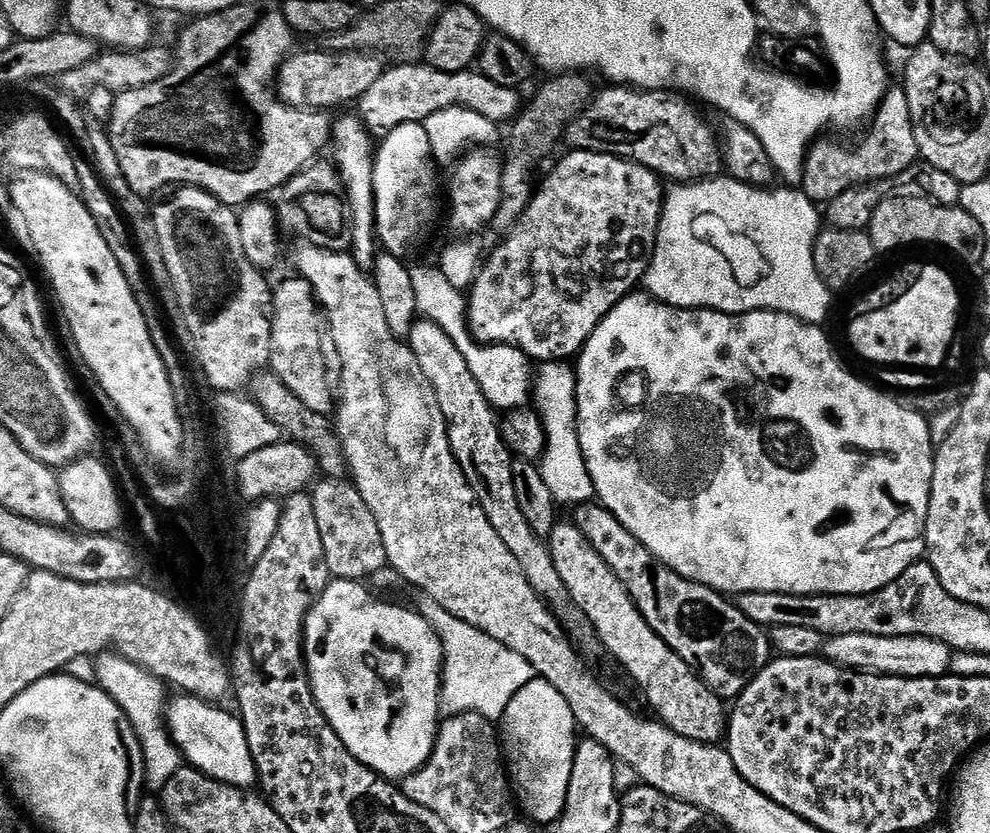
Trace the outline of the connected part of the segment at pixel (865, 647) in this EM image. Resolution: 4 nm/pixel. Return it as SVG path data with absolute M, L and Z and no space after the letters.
M846 634L831 637L825 643L823 655L838 666L852 668L856 672L872 672L876 676L905 676L906 678L926 678L927 676L947 676L952 666L953 649L934 638L921 636L879 636L878 634Z

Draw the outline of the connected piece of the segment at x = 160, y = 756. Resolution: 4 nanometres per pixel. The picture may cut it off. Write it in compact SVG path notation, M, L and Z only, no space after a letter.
M112 650L95 657L94 664L96 664L95 683L103 688L106 694L110 694L114 702L118 702L118 706L130 718L134 726L144 755L144 779L147 787L156 794L163 792L164 787L171 782L174 774L178 774L178 770L182 767L180 749L172 741L172 734L166 723L164 681L159 680L153 672L147 672L142 666L138 666Z

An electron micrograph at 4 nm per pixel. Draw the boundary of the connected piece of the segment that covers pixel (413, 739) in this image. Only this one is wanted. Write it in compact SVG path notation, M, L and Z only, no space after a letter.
M333 579L328 588L309 610L304 624L304 658L308 667L309 681L312 684L313 696L321 708L322 714L329 720L330 726L334 728L346 750L358 758L366 767L373 768L380 776L393 782L403 781L405 776L412 776L420 768L424 767L432 757L436 749L436 737L442 723L442 677L444 675L444 647L438 634L422 618L420 613L411 607L399 608L396 604L383 604L367 587L359 580L337 580Z

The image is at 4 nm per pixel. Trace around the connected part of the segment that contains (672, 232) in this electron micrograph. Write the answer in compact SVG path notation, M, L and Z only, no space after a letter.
M729 176L713 177L710 180L697 181L692 185L685 185L677 194L676 200L680 203L677 212L669 211L666 216L666 226L661 227L656 239L656 255L652 257L652 265L648 267L642 281L648 295L664 304L675 308L712 308L716 312L740 315L746 312L771 311L782 312L790 316L796 316L808 324L823 325L832 308L834 294L830 288L822 282L817 267L814 266L813 246L822 230L822 214L819 207L801 190L796 188L756 188L750 184L740 183Z

